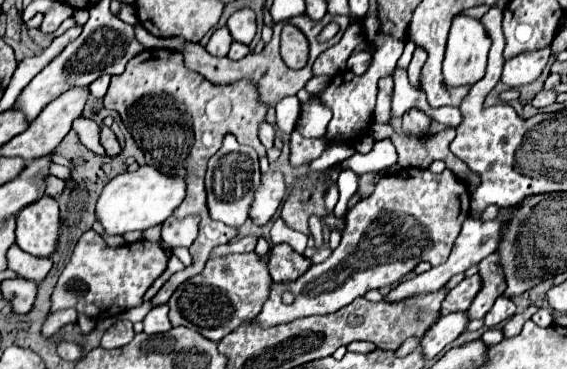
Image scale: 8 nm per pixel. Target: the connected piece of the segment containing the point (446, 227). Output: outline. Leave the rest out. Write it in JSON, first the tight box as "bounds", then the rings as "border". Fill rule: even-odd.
{"bounds":[251,167,470,327],"border":[[[415,167],[383,177],[373,195],[359,201],[347,213],[347,227],[339,247],[321,265],[309,267],[291,283],[273,283],[269,301],[251,321],[263,327],[289,323],[299,317],[327,315],[363,297],[369,289],[381,289],[397,283],[421,261],[441,265],[447,261],[461,223],[470,215],[470,194],[465,182],[445,169],[443,175],[419,171]],[[289,289],[295,295],[291,305],[281,303],[281,293]]]}

